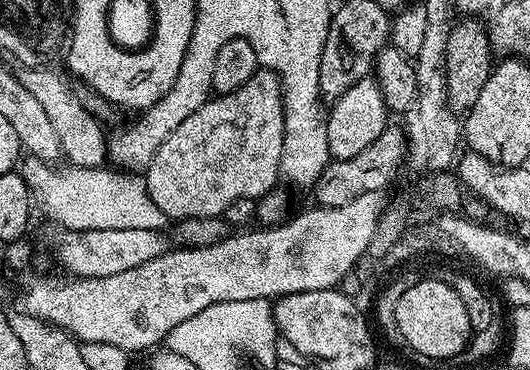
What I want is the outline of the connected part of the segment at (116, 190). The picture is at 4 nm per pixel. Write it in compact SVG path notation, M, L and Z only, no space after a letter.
M47 166L43 173L36 178L35 184L33 180L33 188L37 193L37 200L43 203L43 208L56 220L60 225L60 229L66 230L68 232L88 232L89 230L121 230L121 229L137 229L145 230L146 228L158 229L160 227L159 223L165 220L163 212L159 207L153 202L150 194L147 193L147 182L142 175L134 176L131 172L110 172L107 166L101 168L77 168L74 166L62 166L63 168L55 168L59 166Z

